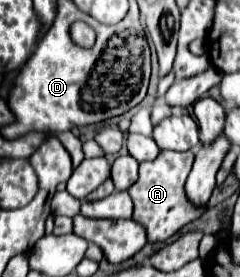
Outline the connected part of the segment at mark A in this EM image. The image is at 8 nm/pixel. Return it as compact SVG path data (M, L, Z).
M161 151L157 159L143 161L139 165L139 179L129 187L129 195L133 199L135 211L133 219L147 227L149 241L165 241L173 233L177 233L185 223L199 219L207 207L193 207L185 193L185 181L193 165L193 151L177 153L177 151Z

